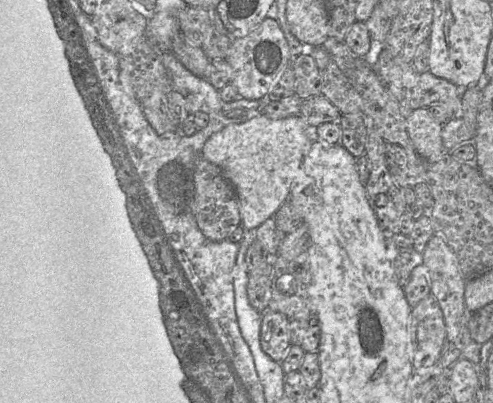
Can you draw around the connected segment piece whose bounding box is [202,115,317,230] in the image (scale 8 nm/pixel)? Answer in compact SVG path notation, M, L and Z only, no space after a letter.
M259 115L240 123L226 125L208 138L203 146L202 156L218 166L231 184L238 199L241 226L244 229L257 229L267 219L274 217L278 209L288 201L293 181L315 139L315 129L310 128L300 115L277 120Z

